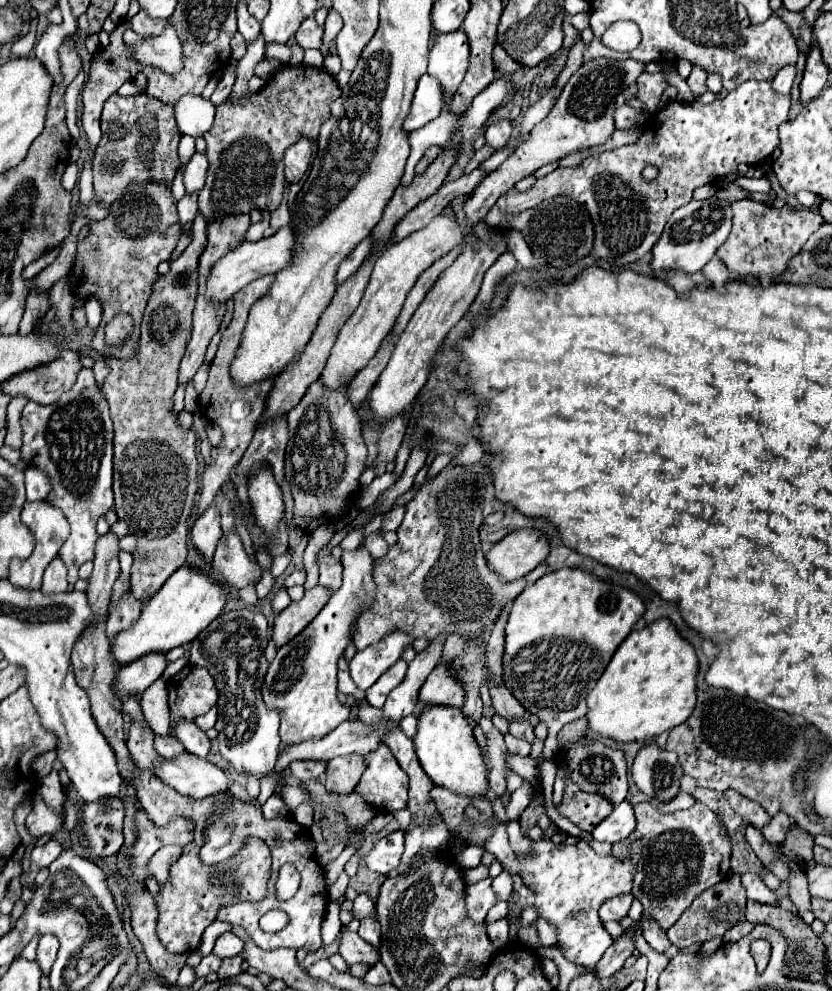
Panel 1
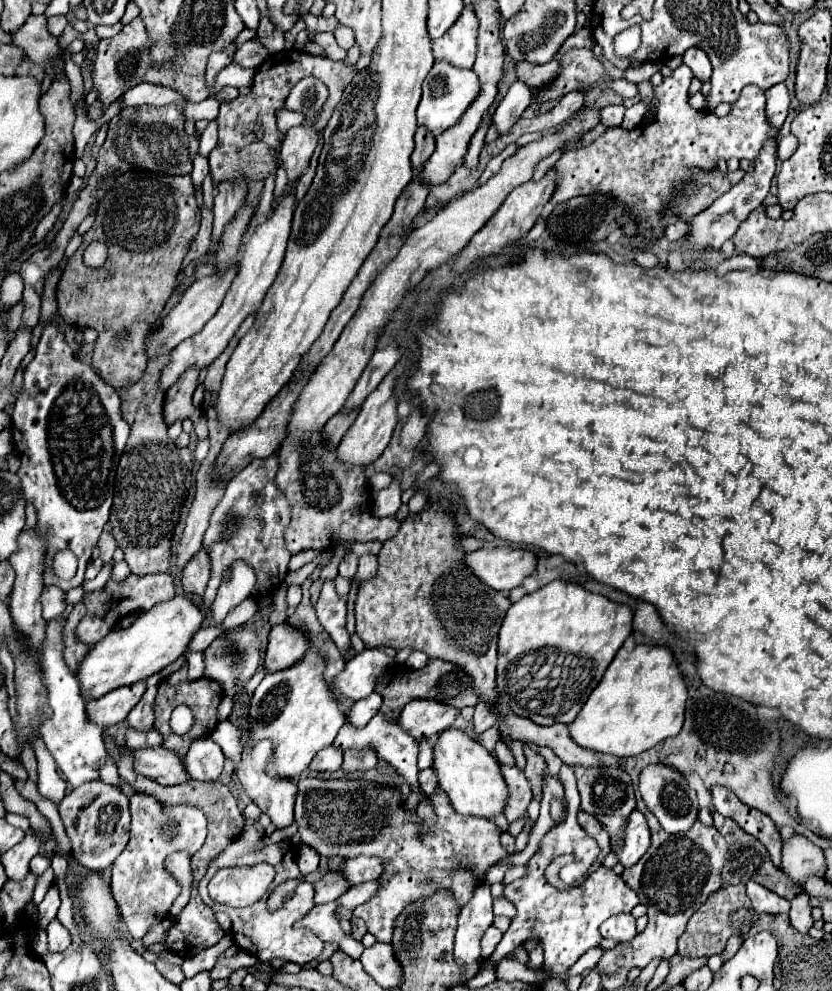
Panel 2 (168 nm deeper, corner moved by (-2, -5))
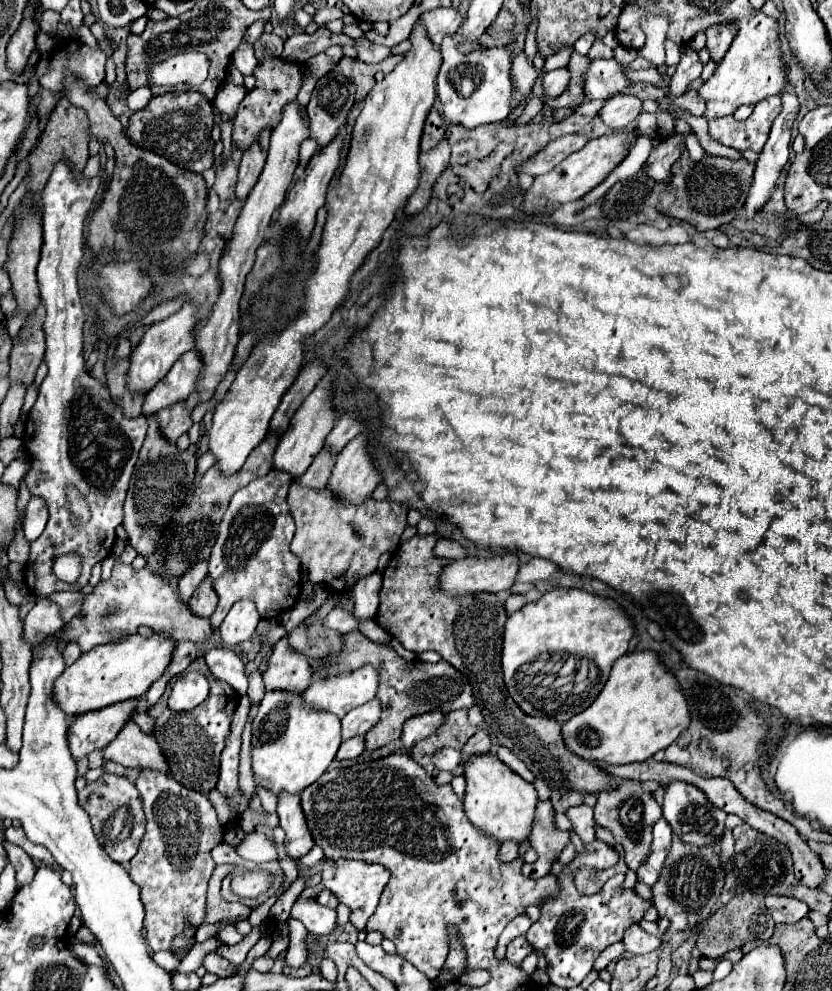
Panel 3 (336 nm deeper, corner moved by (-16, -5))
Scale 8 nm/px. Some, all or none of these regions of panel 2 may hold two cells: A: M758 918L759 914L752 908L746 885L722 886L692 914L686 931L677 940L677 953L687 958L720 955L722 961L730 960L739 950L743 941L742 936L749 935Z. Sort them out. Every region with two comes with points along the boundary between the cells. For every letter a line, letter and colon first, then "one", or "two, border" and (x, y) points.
A: two, border (741, 937), (736, 934), (731, 936), (719, 954)

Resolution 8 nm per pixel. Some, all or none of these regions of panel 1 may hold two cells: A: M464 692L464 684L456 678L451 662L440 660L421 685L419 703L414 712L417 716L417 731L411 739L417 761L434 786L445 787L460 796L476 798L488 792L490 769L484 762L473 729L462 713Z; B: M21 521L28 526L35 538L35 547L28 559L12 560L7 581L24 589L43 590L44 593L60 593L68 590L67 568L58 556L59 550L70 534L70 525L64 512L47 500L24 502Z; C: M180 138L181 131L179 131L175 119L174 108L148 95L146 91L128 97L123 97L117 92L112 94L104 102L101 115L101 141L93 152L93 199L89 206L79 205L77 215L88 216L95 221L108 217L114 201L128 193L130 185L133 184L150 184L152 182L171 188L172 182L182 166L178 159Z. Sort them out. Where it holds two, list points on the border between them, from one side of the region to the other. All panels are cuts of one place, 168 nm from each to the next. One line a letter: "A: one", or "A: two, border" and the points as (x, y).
A: two, border (460, 708), (449, 704), (429, 704), (425, 705), (417, 715)
B: two, border (57, 556), (43, 570), (40, 584), (41, 589)
C: one

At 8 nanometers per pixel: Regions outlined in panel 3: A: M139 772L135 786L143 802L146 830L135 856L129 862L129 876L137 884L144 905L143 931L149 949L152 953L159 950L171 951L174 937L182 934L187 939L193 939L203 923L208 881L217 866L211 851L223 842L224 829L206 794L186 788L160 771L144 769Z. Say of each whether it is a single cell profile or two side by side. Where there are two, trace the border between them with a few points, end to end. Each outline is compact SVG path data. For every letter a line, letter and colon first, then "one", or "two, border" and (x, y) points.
A: one

